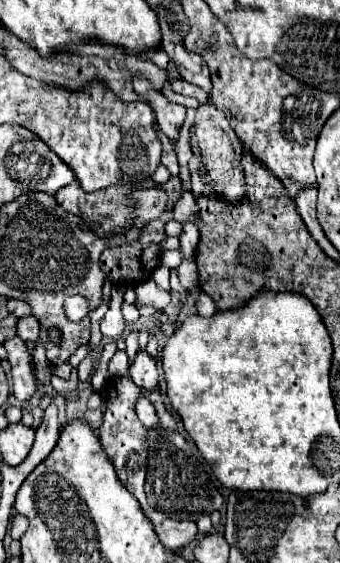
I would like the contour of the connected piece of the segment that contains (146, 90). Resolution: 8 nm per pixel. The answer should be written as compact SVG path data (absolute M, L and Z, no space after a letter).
M135 74L133 78L133 88L139 96L143 96L149 106L155 112L155 120L159 124L159 128L171 138L177 140L179 138L179 128L183 126L185 120L185 106L181 104L171 104L161 90L157 90L143 74Z

